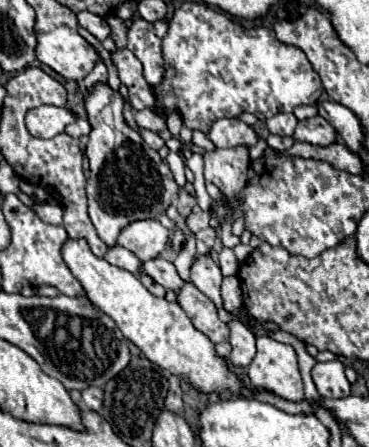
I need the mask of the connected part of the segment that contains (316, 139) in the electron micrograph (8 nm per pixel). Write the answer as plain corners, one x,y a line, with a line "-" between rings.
316,115
310,119
298,121
298,127
294,131
294,139
314,143
314,145
330,145
330,141
336,141
336,133
324,117

